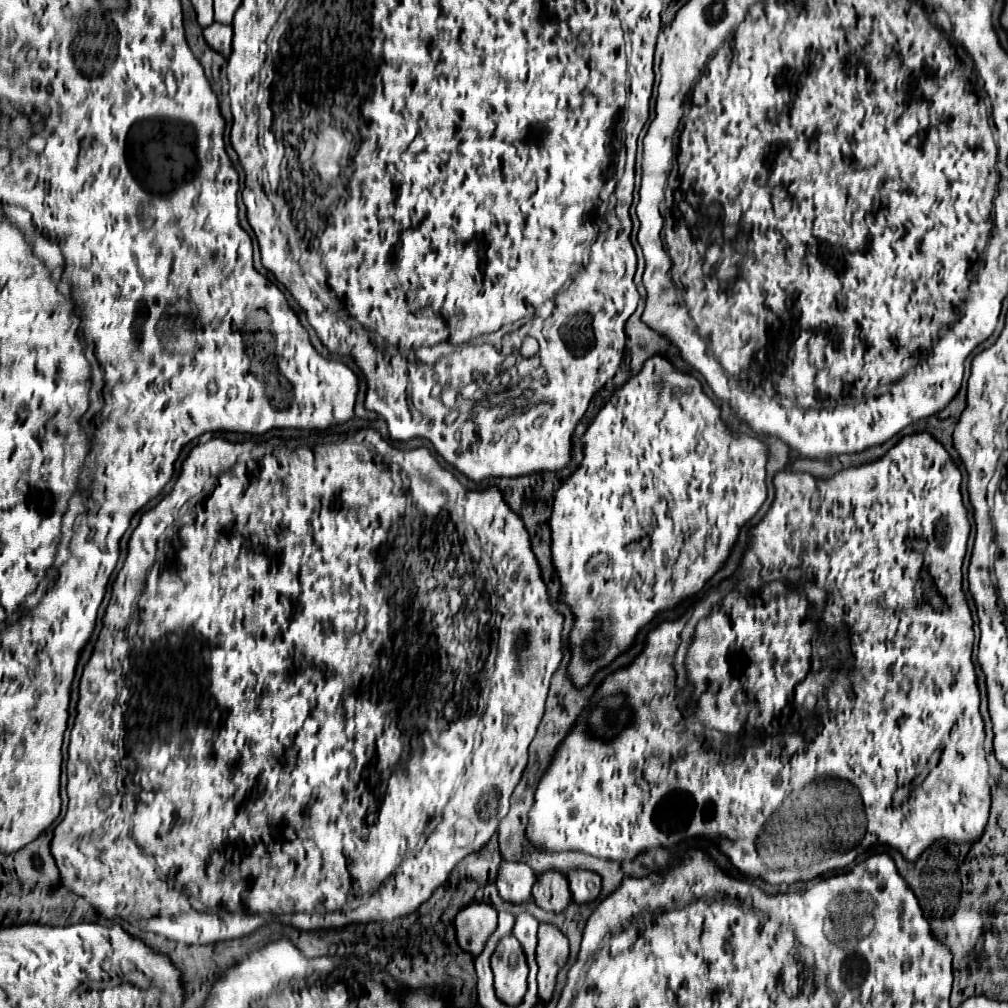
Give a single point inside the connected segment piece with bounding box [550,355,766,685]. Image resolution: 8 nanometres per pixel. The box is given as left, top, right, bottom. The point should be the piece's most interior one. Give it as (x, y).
(661, 427)

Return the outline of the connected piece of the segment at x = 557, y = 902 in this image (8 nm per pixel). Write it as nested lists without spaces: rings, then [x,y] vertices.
[[[546,871],[538,875],[538,883],[534,885],[532,897],[536,905],[544,911],[562,913],[572,903],[572,891],[566,875],[558,871]]]

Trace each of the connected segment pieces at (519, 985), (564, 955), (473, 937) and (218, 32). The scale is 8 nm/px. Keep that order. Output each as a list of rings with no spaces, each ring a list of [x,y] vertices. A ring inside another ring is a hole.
[[[514,935],[500,939],[492,955],[492,971],[494,971],[494,989],[498,999],[502,999],[510,1007],[522,1003],[528,987],[526,983],[528,963]]]
[[[540,925],[538,929],[538,949],[536,949],[536,961],[538,961],[538,993],[544,1003],[550,1001],[556,977],[560,969],[568,961],[568,939],[554,927],[554,925]]]
[[[470,901],[470,905],[460,911],[454,921],[460,947],[478,957],[484,949],[486,937],[496,929],[496,917],[498,915],[492,905]]]
[[[212,23],[210,27],[204,29],[204,37],[208,45],[218,51],[220,55],[228,57],[232,53],[232,27],[222,25],[222,23]]]

